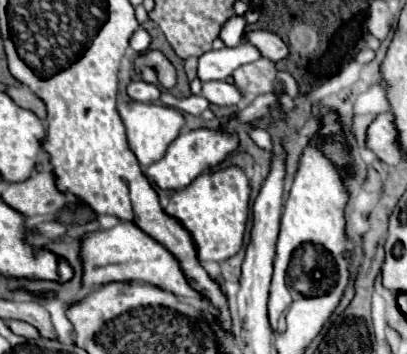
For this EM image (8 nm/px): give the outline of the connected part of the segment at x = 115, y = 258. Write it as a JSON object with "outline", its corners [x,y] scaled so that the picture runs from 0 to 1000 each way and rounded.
{"outline":[[[292,630],[287,641],[263,653],[214,658],[199,692],[199,732],[204,732],[204,822],[214,828],[233,805],[302,794],[302,799],[361,799],[400,822],[484,839],[504,850],[484,822],[469,822],[469,811],[459,811],[459,788],[450,788],[450,766],[440,766],[440,743],[430,743],[430,726],[396,686],[386,686],[376,669],[346,653],[332,630]]]}

